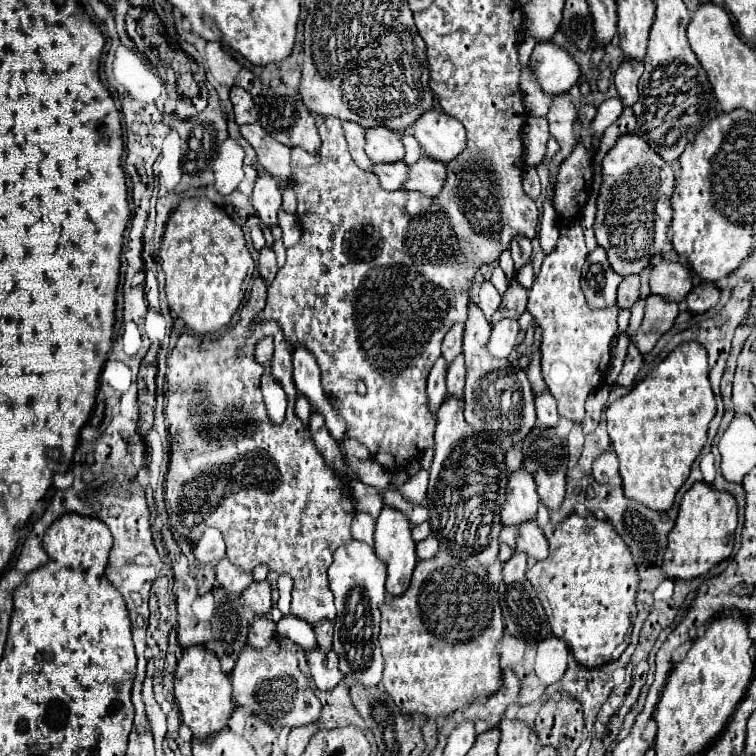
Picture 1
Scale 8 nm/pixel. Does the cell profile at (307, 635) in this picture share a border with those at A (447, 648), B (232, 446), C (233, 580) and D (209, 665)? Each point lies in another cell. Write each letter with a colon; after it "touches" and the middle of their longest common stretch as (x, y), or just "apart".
A: apart
B: touches (301, 619)
C: apart
D: apart

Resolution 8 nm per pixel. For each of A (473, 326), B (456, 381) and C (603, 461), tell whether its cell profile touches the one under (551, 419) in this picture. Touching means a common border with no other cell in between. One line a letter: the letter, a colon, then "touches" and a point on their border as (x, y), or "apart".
A: touches (535, 408)
B: apart
C: apart

